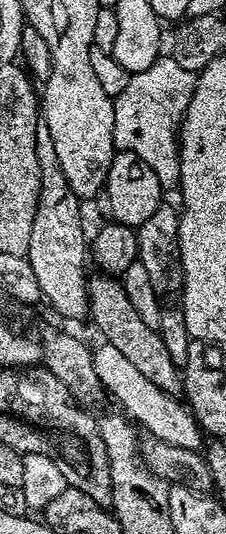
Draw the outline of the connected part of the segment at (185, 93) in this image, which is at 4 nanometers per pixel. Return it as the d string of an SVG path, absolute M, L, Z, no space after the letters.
M161 54L150 68L131 75L124 92L113 99L114 136L119 151L132 151L153 169L163 191L175 191L181 180L178 130L199 75L182 68L170 54Z

